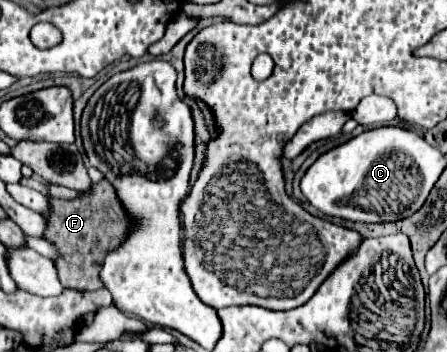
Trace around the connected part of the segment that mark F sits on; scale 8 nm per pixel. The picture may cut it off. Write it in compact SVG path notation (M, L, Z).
M104 179L98 185L92 185L92 189L82 199L64 201L54 197L50 203L52 213L46 217L48 229L44 239L52 241L60 251L60 259L56 261L60 283L64 287L84 291L102 289L104 283L100 281L100 265L104 263L104 257L116 249L116 245L124 243L124 237L132 227L132 217L128 217L128 211L124 205L120 205L116 189L112 189L112 185Z

